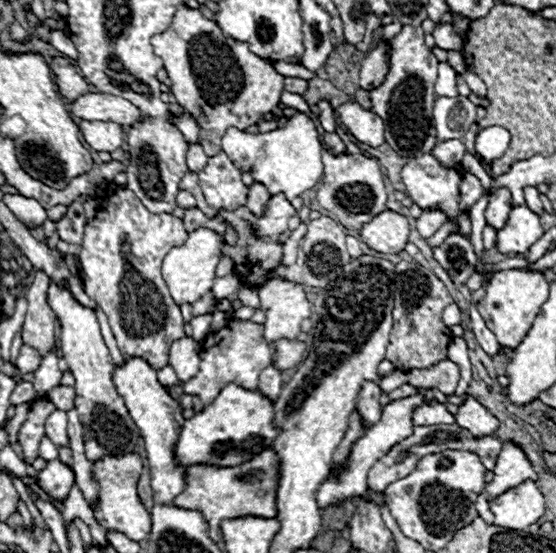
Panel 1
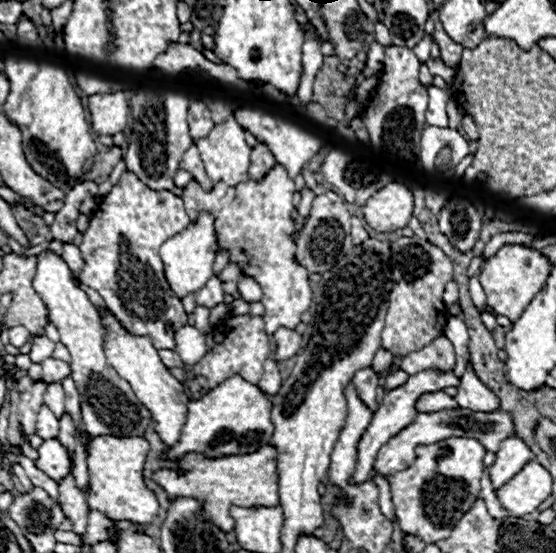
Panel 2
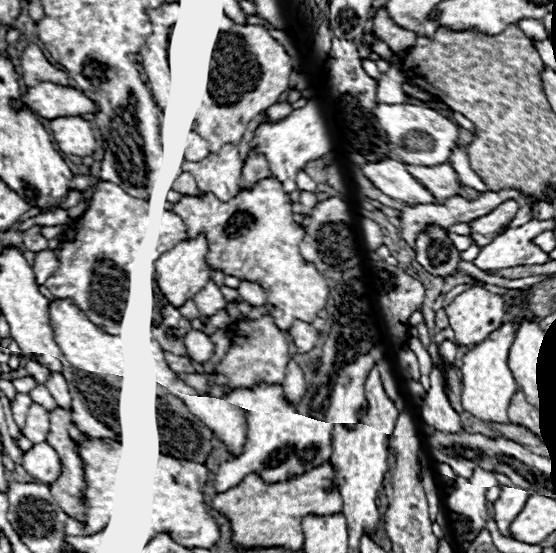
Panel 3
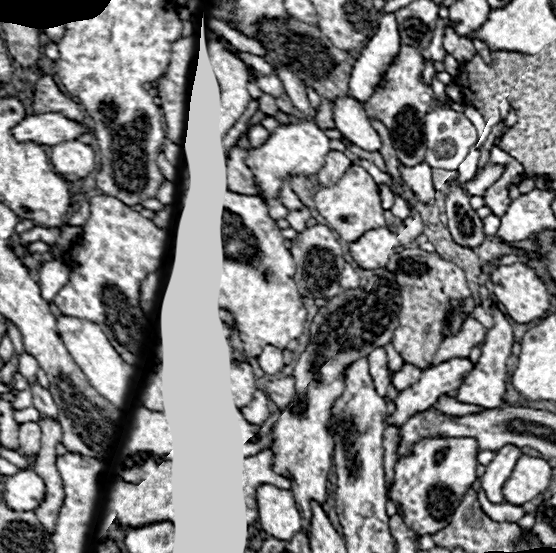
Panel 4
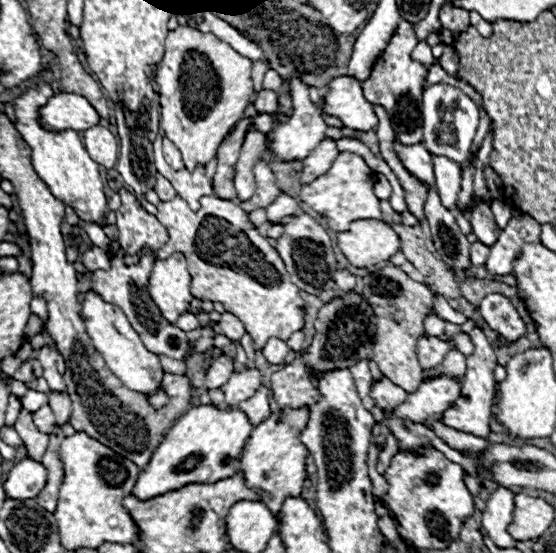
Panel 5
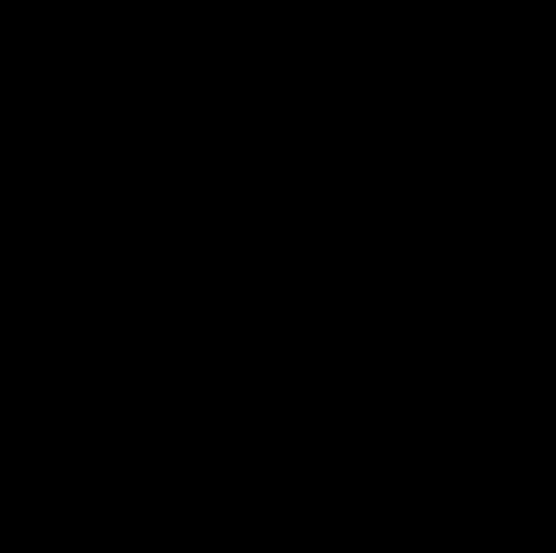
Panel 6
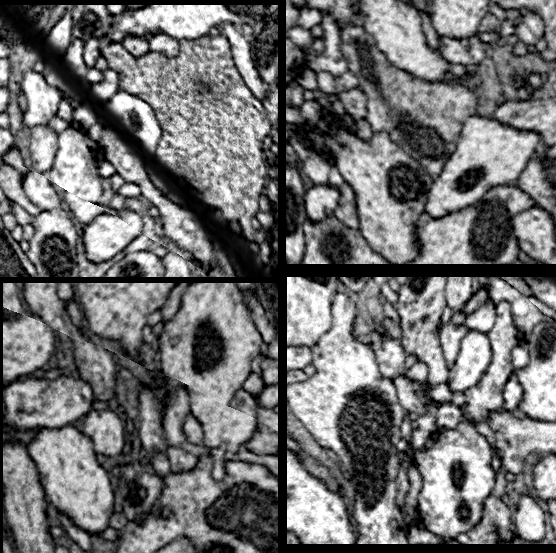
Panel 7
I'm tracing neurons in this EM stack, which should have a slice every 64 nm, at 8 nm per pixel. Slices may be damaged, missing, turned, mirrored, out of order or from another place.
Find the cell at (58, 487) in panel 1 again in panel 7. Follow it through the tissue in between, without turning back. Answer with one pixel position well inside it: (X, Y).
(321, 201)

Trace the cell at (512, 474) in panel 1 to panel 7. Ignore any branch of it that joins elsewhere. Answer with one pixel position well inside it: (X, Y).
(530, 521)

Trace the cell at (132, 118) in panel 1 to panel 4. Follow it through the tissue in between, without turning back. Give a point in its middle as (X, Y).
(49, 129)

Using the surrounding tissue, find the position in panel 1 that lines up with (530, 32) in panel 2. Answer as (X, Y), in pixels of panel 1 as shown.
(535, 3)

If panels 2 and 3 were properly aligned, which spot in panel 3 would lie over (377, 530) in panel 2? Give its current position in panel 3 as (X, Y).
(427, 543)

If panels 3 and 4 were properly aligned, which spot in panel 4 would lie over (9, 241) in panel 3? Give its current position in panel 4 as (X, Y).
(7, 254)

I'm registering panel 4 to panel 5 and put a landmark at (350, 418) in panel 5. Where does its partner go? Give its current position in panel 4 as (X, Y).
(364, 409)

